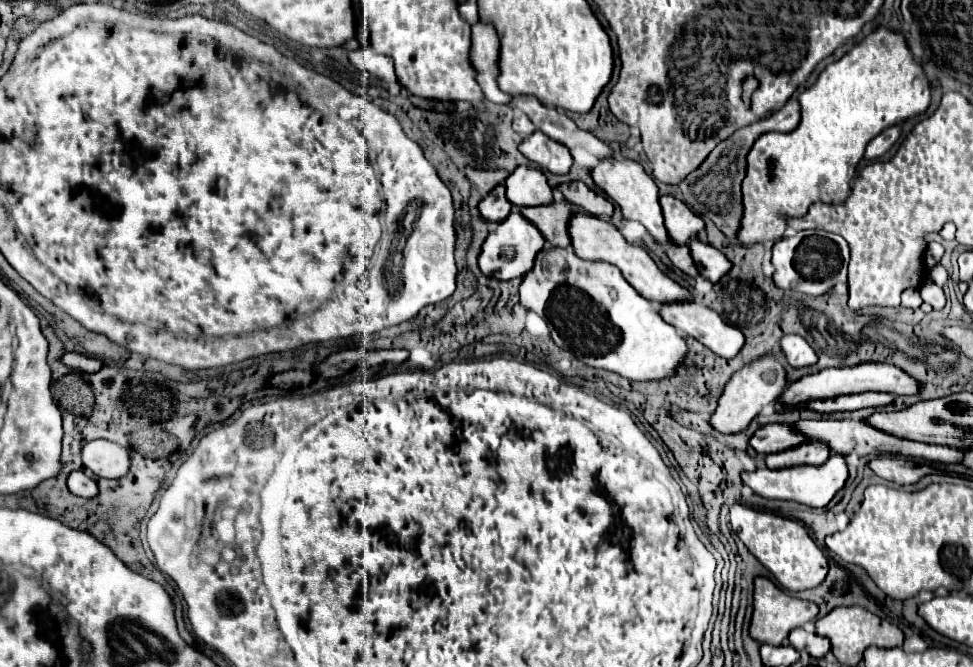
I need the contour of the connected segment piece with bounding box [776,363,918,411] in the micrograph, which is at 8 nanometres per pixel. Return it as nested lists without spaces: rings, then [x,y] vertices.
[[[862,363],[856,367],[842,367],[842,369],[822,369],[814,375],[806,375],[794,383],[790,383],[790,389],[778,399],[776,411],[792,409],[798,403],[804,403],[808,399],[828,399],[836,395],[848,395],[848,393],[864,393],[864,391],[878,391],[878,393],[892,393],[892,395],[914,395],[918,393],[918,383],[910,379],[902,369],[886,365],[886,363]]]

